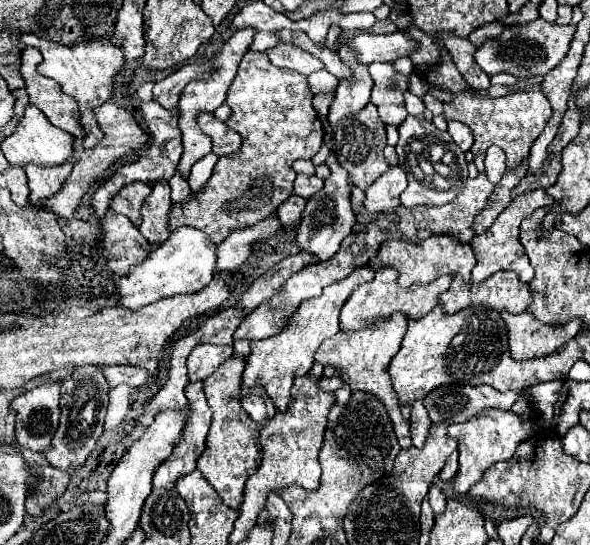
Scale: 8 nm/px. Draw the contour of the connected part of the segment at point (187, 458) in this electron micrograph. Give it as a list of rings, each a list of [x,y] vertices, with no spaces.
[[[202,381],[190,383],[186,387],[186,399],[188,399],[188,407],[192,409],[192,413],[190,413],[188,425],[182,433],[182,441],[172,449],[172,455],[156,469],[156,475],[154,475],[154,487],[156,489],[174,489],[176,481],[180,477],[184,477],[184,475],[188,475],[196,469],[196,461],[204,453],[206,435],[208,435],[208,429],[210,429],[210,423],[212,423],[212,409],[206,403],[206,397],[204,397],[204,391],[202,391]]]

